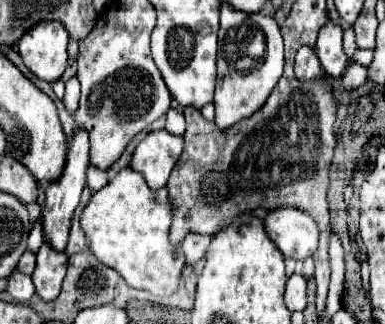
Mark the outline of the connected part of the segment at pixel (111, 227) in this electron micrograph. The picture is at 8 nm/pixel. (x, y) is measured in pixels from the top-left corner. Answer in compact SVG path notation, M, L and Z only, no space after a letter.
M129 166L121 168L107 186L93 192L81 212L81 228L95 258L119 272L129 286L157 296L175 292L185 266L181 248L173 246L167 238L169 226L171 204L167 200L167 188L151 190L143 174Z

